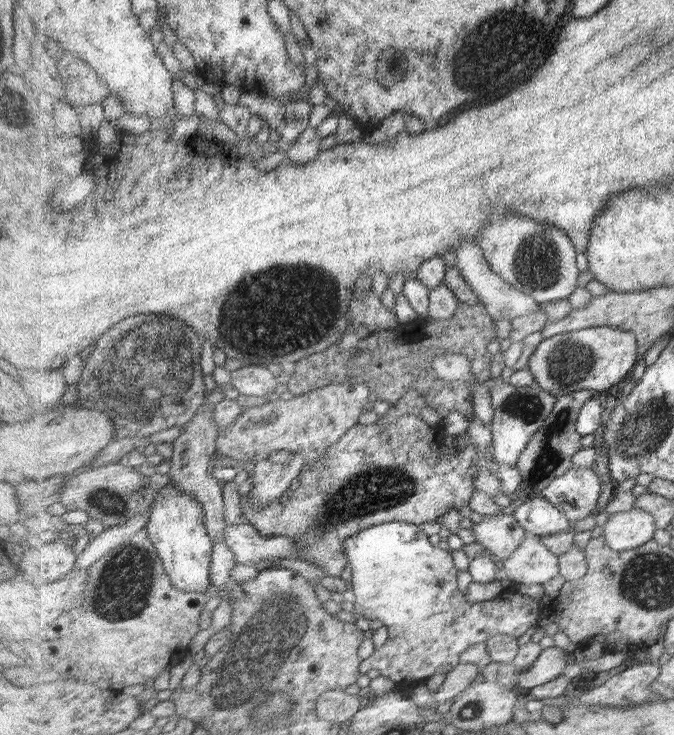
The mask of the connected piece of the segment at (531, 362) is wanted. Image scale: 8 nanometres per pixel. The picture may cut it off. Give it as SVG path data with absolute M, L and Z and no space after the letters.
M617 326L585 328L580 331L564 332L542 340L528 360L528 367L541 388L558 397L580 390L596 390L601 396L607 394L611 386L633 371L642 359L637 335Z

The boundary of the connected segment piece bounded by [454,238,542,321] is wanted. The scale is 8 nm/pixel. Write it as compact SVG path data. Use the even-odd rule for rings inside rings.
M462 240L462 244L454 250L458 256L455 266L460 270L460 274L465 278L466 282L475 290L479 300L487 307L487 310L493 315L496 321L510 320L527 316L537 310L542 305L529 296L525 292L521 292L510 286L505 280L496 273L489 264L484 255L483 249L475 242L470 240Z

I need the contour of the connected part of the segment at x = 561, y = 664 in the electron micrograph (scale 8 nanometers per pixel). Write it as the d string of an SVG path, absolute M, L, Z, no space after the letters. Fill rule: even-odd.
M549 647L544 650L541 657L529 671L517 674L517 684L514 687L527 692L535 686L543 686L551 680L559 678L561 674L572 671L573 667L567 662L567 652L558 647Z

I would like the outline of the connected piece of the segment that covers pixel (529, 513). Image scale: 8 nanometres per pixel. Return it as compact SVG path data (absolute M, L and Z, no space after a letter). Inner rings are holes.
M543 496L525 500L513 515L529 535L542 537L572 530L572 520Z

